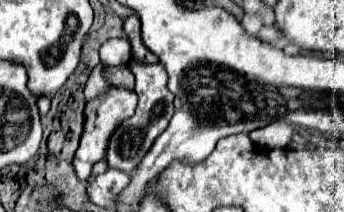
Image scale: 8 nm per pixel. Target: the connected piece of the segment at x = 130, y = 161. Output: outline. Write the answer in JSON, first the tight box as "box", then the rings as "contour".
{"box":[106,63,174,173],"contour":[[[136,63],[136,93],[138,93],[138,109],[136,113],[126,119],[126,123],[120,123],[116,131],[112,133],[112,139],[108,141],[108,151],[106,151],[106,161],[110,167],[120,169],[124,173],[130,173],[132,169],[138,167],[140,159],[150,151],[156,135],[164,131],[168,121],[174,115],[174,95],[166,89],[168,75],[160,63],[154,65],[138,65]]]}

